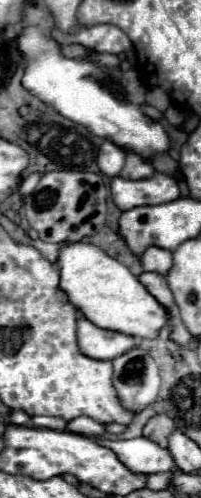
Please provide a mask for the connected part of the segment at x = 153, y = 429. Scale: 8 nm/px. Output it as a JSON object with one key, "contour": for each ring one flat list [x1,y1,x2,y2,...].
{"contour":[[156,414,146,422,142,434,146,438,154,440,156,444,160,444,162,448,166,448,166,438,170,436,170,430,174,430,174,428,176,428,174,422,166,414]]}

